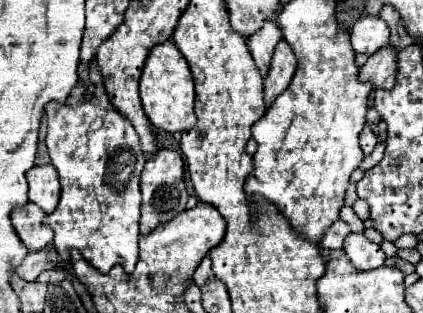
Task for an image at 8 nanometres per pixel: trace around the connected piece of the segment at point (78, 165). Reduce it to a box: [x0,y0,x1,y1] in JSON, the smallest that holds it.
[44,79,146,273]

